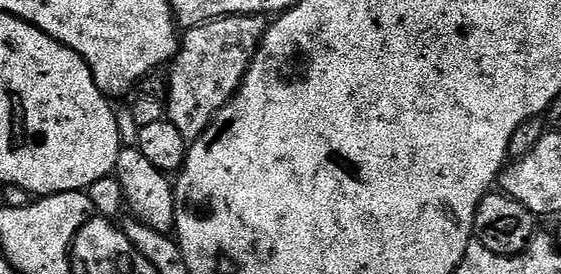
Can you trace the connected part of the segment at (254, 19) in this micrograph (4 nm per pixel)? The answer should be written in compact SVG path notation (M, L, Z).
M228 16L190 28L180 37L177 55L167 68L167 118L186 142L199 139L218 110L237 95L266 27L267 20L263 16Z

